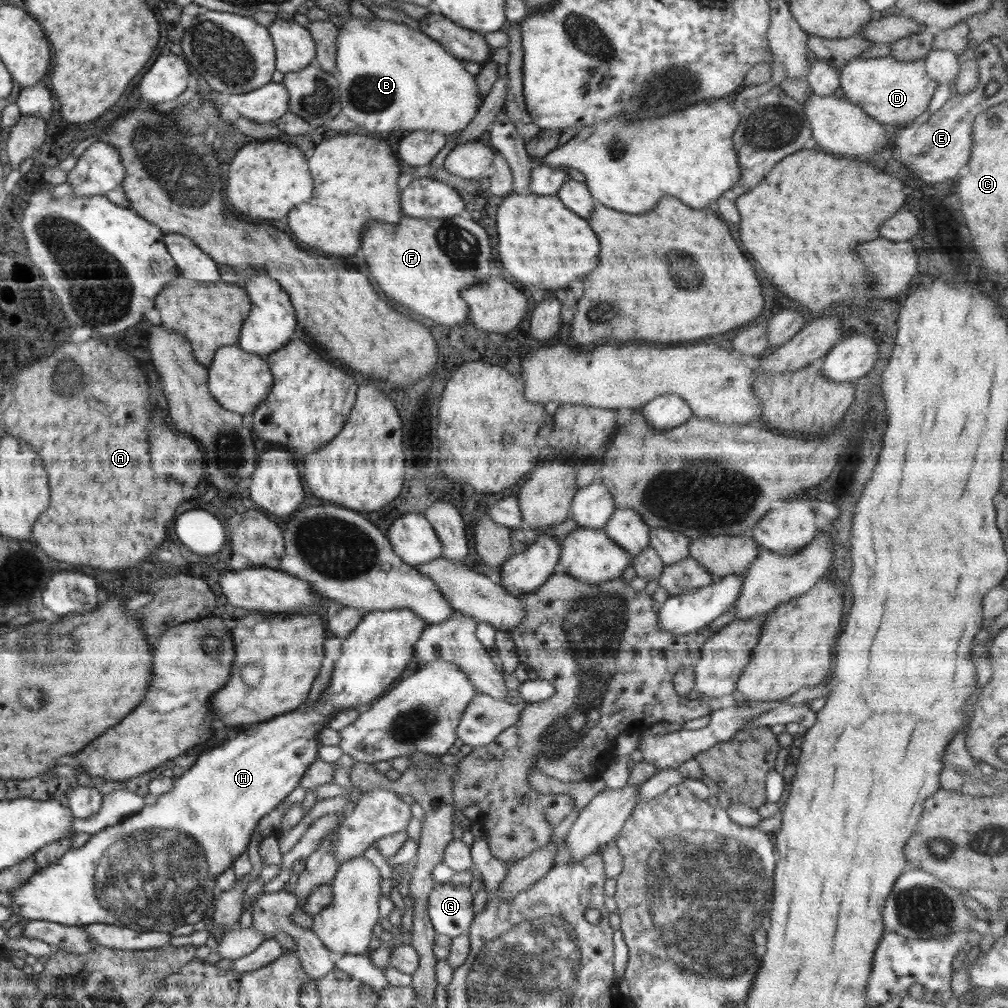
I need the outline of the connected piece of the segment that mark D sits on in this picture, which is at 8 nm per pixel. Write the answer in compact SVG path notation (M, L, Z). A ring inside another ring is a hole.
M890 56L884 58L854 58L839 68L842 96L852 104L862 108L868 116L887 127L904 124L920 116L926 108L937 87L926 72L923 60L896 61Z

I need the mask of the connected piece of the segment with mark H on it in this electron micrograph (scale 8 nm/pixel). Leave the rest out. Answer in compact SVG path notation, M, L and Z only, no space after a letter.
M408 608L368 611L365 615L362 615L360 622L354 627L354 630L344 638L340 657L336 661L330 685L326 687L326 691L322 693L318 701L312 703L312 705L308 705L308 707L300 706L296 710L288 711L267 721L244 727L244 730L239 732L234 740L229 740L224 746L220 746L220 748L204 752L196 760L194 766L174 780L173 788L169 792L155 798L154 805L144 806L140 810L140 813L129 817L121 824L94 833L83 846L71 848L66 851L58 861L52 863L50 866L40 867L27 882L24 882L17 890L9 892L12 897L12 903L8 908L12 910L12 915L16 914L18 919L26 918L26 920L30 921L49 920L50 922L79 927L94 923L114 923L116 926L130 927L130 929L140 933L144 931L170 933L173 929L184 924L194 925L199 920L203 920L203 916L208 912L209 906L214 904L218 892L216 887L217 877L223 874L230 866L233 866L235 860L247 850L252 834L259 821L277 808L279 804L283 803L286 796L299 786L300 780L304 777L306 770L317 760L321 748L321 744L317 741L318 732L322 728L326 728L326 724L332 720L332 716L338 714L341 710L352 709L358 704L372 703L378 697L381 697L390 688L390 684L394 684L396 679L400 678L402 672L404 672L404 668L408 666L410 658L414 655L414 645L420 638L426 625L427 623L420 616L416 616Z

